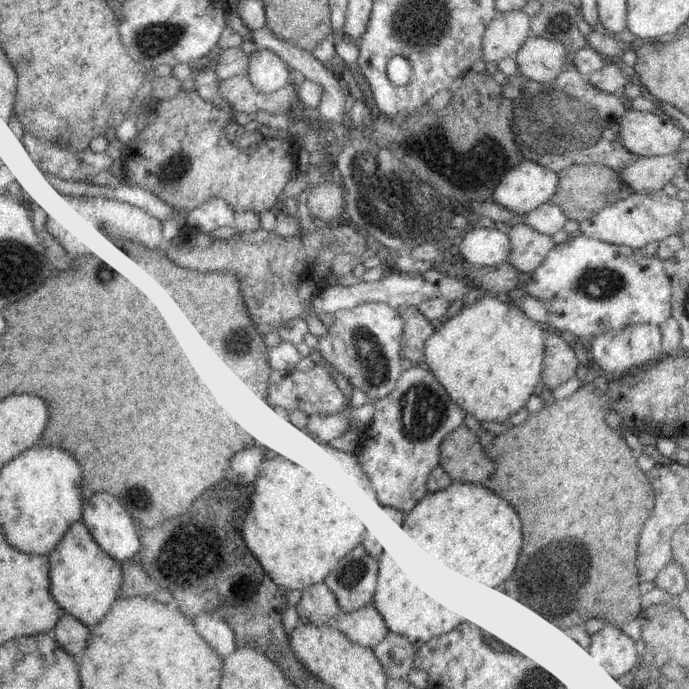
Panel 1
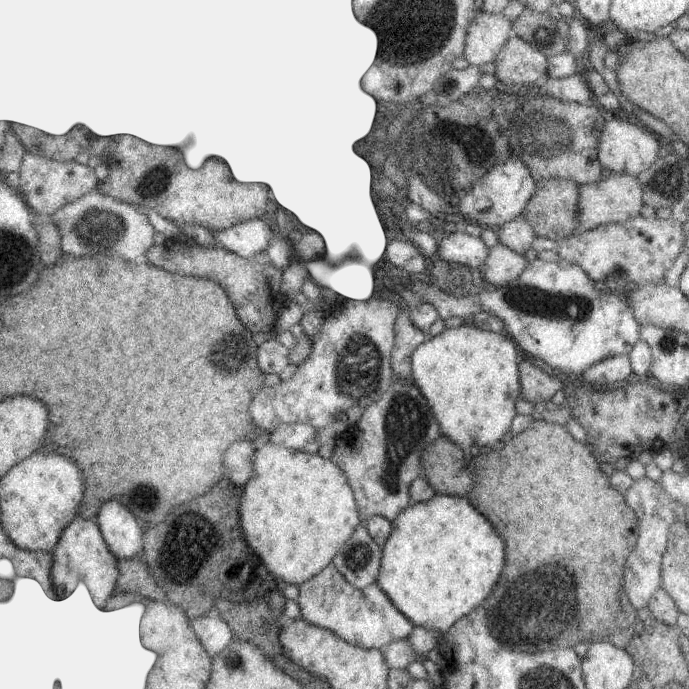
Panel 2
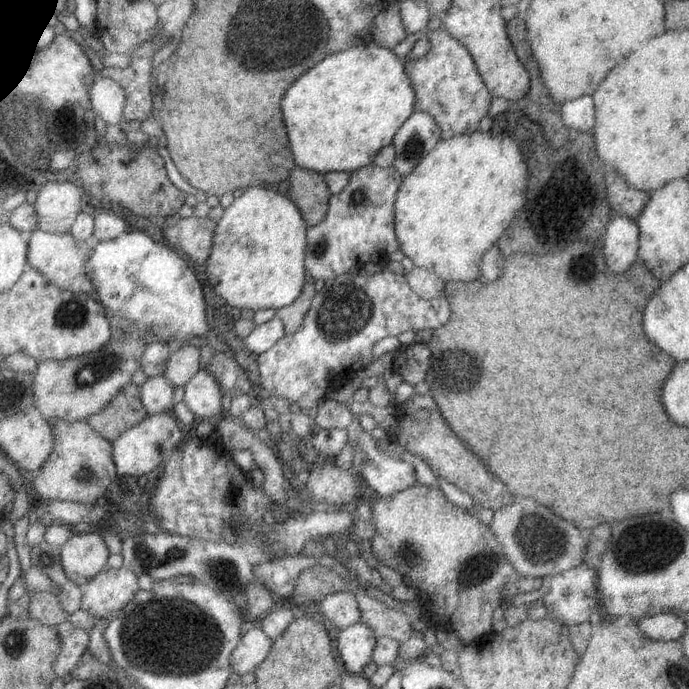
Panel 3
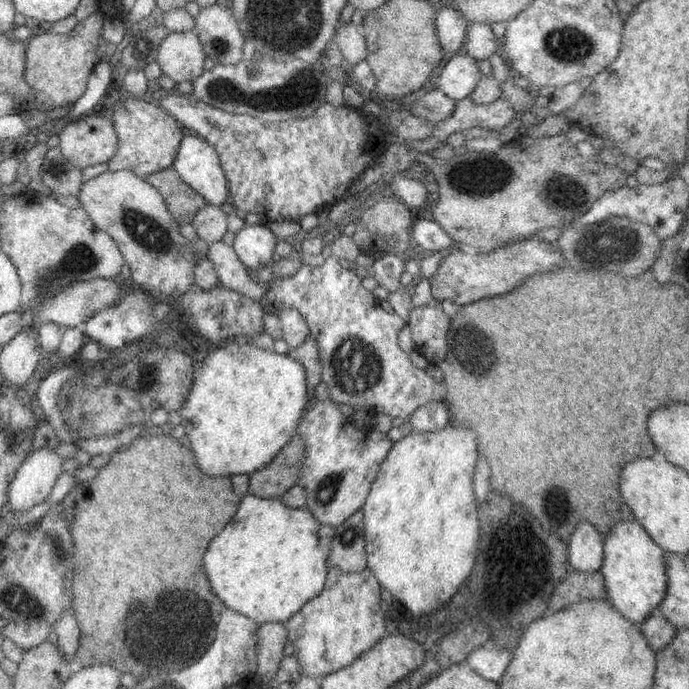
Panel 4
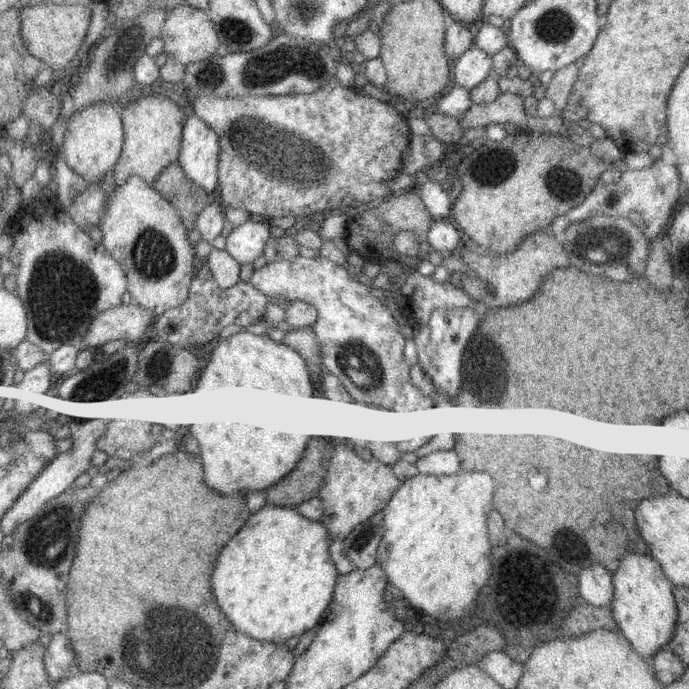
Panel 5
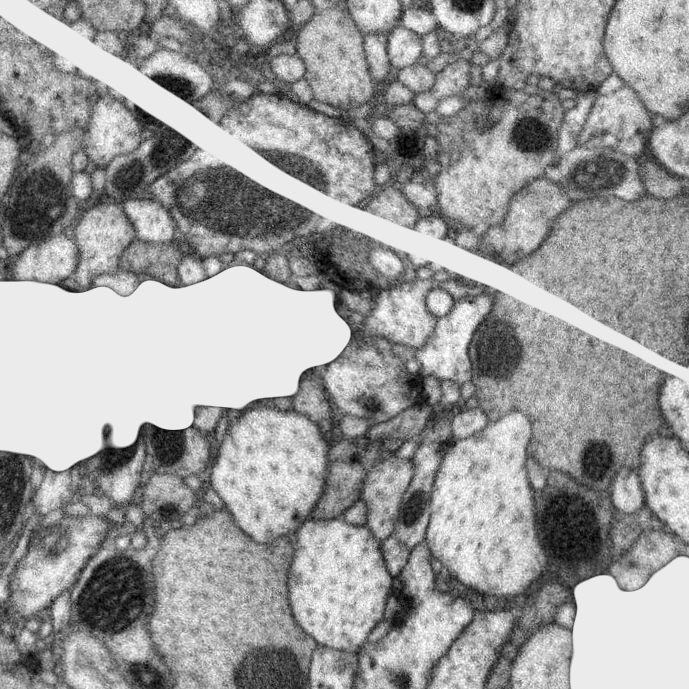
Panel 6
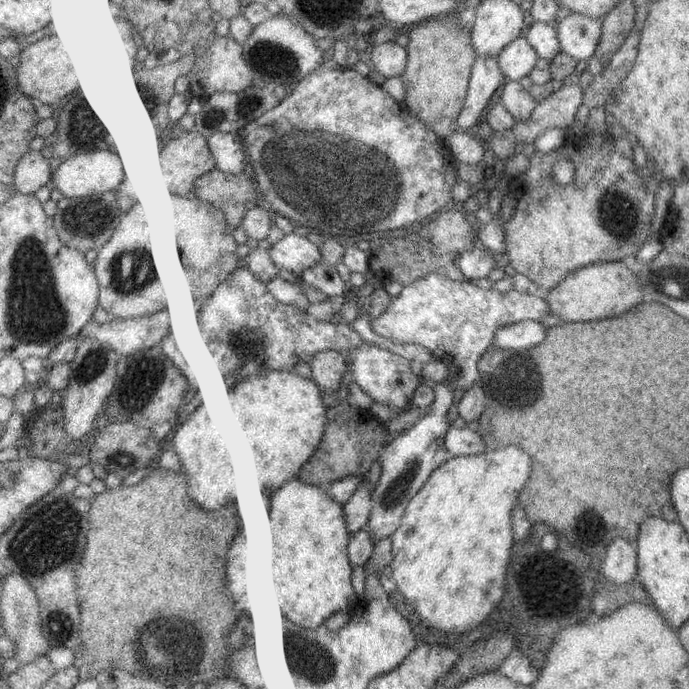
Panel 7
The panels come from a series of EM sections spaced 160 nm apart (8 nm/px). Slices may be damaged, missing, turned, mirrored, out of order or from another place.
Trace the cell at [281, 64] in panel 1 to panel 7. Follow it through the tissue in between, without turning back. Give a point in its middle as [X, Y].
[517, 59]

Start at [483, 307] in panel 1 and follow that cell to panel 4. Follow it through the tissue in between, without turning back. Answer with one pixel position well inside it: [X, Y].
[245, 408]

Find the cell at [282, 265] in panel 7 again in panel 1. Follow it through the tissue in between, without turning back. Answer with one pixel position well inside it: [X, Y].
[481, 246]

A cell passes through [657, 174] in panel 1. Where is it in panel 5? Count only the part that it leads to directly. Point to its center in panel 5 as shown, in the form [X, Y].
[159, 267]

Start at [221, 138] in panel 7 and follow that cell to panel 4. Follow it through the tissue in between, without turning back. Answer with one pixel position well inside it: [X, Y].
[198, 165]

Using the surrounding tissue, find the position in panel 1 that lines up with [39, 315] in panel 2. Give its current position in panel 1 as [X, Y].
[33, 322]

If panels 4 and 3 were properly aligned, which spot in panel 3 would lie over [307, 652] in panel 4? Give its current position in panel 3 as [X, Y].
[437, 34]

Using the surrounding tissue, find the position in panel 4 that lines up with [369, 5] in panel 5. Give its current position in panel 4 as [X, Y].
[356, 12]

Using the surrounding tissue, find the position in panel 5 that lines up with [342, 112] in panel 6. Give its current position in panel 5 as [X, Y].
[406, 110]

